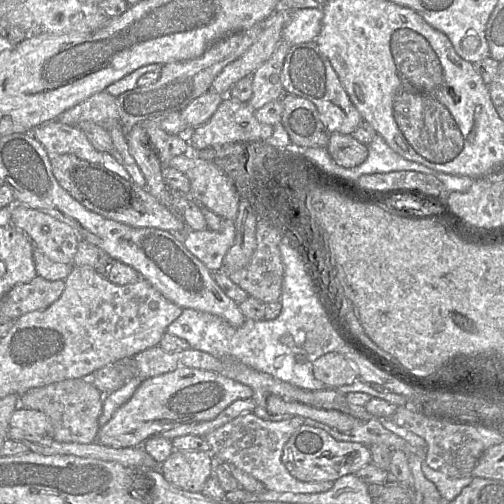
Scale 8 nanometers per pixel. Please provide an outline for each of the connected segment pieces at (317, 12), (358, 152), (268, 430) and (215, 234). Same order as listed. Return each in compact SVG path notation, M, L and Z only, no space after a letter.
M322 9L291 10L289 20L282 30L282 41L290 45L315 41L321 30L322 19Z
M330 134L326 149L335 163L344 168L356 167L368 156L367 145L360 143L351 134Z
M253 412L244 413L205 436L216 462L233 464L260 481L267 490L292 493L321 493L330 490L334 481L305 482L290 474L282 462L283 448L290 436L303 424L302 417L281 421L261 419Z
M222 219L222 228L219 231L186 230L179 235L188 251L214 272L221 270L224 257L234 243L235 225L230 219Z

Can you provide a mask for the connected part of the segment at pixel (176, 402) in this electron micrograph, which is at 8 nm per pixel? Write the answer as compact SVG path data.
M183 367L141 382L132 397L98 430L97 440L113 448L142 445L148 438L180 424L207 421L218 416L237 399L251 398L253 390L222 373Z

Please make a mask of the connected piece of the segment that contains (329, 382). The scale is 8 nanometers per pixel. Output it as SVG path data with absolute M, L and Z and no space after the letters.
M329 352L317 358L313 374L329 388L349 385L358 377L356 365L340 352Z

